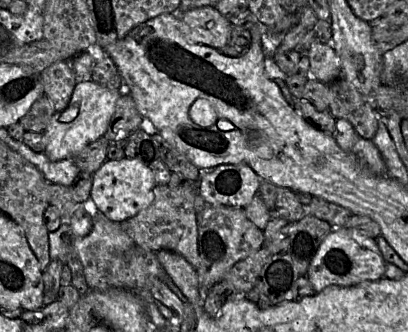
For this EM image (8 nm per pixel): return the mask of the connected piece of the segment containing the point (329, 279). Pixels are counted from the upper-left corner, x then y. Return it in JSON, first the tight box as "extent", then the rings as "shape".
{"extent":[306,227,386,293],"shape":[[[335,227],[320,244],[310,262],[306,276],[315,293],[319,293],[329,286],[347,287],[379,280],[384,277],[386,263],[375,238],[344,227]]]}

